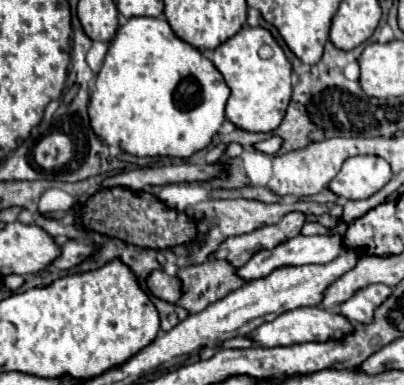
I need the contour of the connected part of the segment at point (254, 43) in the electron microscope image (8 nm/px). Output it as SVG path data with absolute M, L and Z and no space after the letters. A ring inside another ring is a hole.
M242 27L234 37L214 49L214 67L224 75L230 87L230 99L226 105L226 117L244 131L272 133L284 119L286 107L292 95L292 65L286 59L282 47L266 29ZM270 45L274 49L272 59L264 61L258 57L258 49Z

